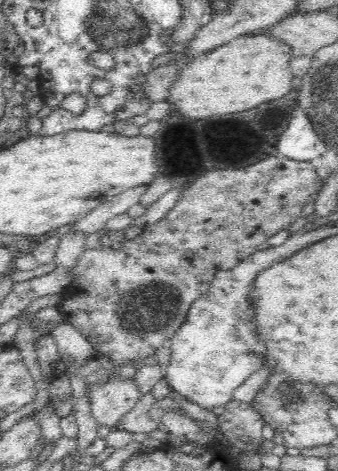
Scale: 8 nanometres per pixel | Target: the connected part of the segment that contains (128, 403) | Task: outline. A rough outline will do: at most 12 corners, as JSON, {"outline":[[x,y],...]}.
{"outline":[[115,371],[90,393],[93,417],[101,427],[120,420],[142,396],[135,378]]}

